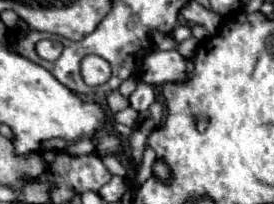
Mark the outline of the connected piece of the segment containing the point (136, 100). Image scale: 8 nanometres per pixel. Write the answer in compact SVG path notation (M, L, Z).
M139 82L137 88L135 88L135 92L129 96L129 102L131 102L131 106L137 112L145 112L155 102L155 92L153 92L153 88L149 84Z

